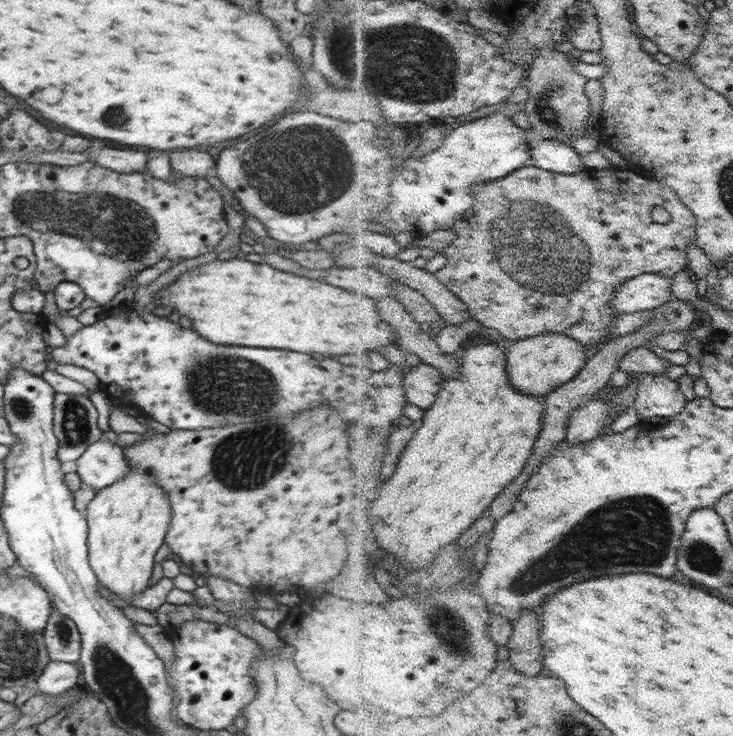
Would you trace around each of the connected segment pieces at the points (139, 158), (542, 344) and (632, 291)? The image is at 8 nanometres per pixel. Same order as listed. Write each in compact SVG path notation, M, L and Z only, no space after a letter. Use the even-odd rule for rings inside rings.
M87 148L85 151L90 161L94 161L98 166L108 168L118 173L142 173L148 172L146 163L148 154L146 152L136 152L136 150L116 150L116 148Z
M564 333L539 334L510 345L507 353L510 380L524 394L546 398L556 389L574 381L590 359L593 349Z
M646 273L617 288L613 307L620 313L637 313L661 308L674 297L674 278L662 273Z

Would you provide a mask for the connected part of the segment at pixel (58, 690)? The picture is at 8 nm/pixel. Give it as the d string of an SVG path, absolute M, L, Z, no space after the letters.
M50 661L37 678L35 686L40 693L60 695L68 689L78 688L81 678L82 673L74 663Z

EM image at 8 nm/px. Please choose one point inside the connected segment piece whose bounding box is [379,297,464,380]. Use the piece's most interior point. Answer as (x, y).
(411, 336)

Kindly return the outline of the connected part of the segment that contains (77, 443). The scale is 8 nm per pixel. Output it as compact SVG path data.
M64 393L54 395L53 431L59 442L57 457L61 463L76 460L90 444L94 444L104 436L96 423L97 418L98 412L88 396Z

